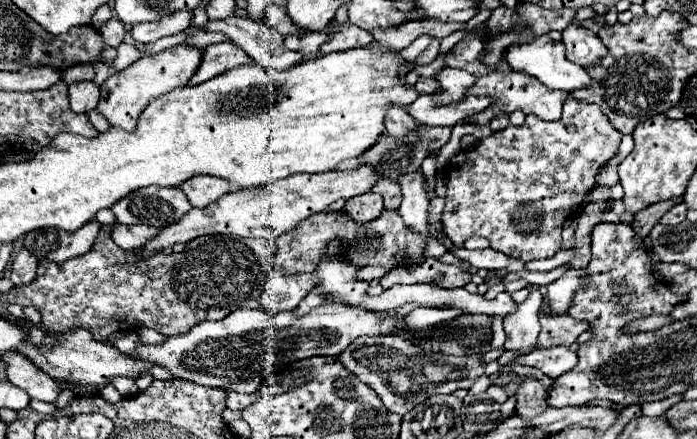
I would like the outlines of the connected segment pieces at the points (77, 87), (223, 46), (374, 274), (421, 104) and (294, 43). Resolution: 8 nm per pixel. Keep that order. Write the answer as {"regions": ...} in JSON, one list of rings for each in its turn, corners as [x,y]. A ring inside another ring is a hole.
{"regions":[[[[79,81],[69,85],[69,103],[77,113],[87,113],[99,103],[99,87],[93,81]]],[[[223,41],[223,43],[215,43],[209,45],[203,53],[203,61],[197,69],[197,73],[191,77],[189,85],[197,85],[203,81],[209,81],[229,69],[241,67],[241,65],[249,65],[251,59],[249,55],[245,55],[245,51],[241,51],[241,47],[233,45],[231,41]]],[[[367,267],[367,269],[359,271],[355,279],[359,279],[359,281],[370,282],[373,281],[373,279],[381,279],[385,273],[387,273],[387,271],[385,271],[383,267]]],[[[419,95],[419,99],[405,109],[421,125],[451,125],[453,127],[461,119],[485,111],[491,103],[493,103],[493,97],[467,97],[465,103],[437,107],[431,95]]],[[[309,31],[305,35],[289,35],[285,37],[285,47],[291,51],[297,51],[305,57],[313,57],[319,53],[321,45],[327,43],[331,37],[325,31]]]]}

